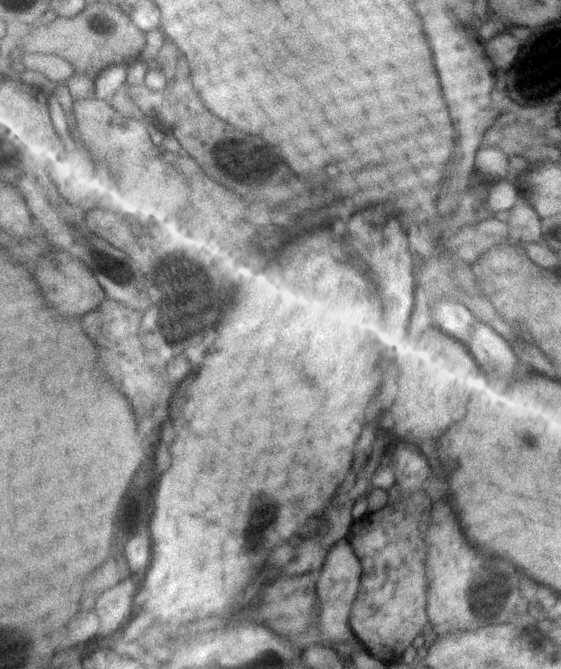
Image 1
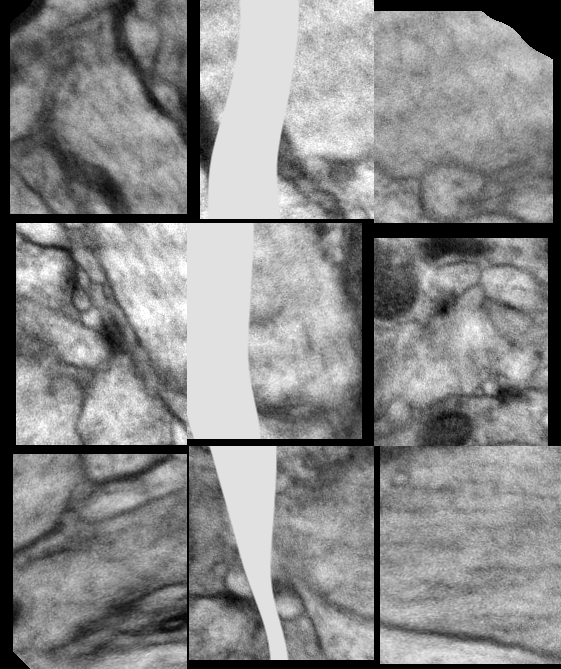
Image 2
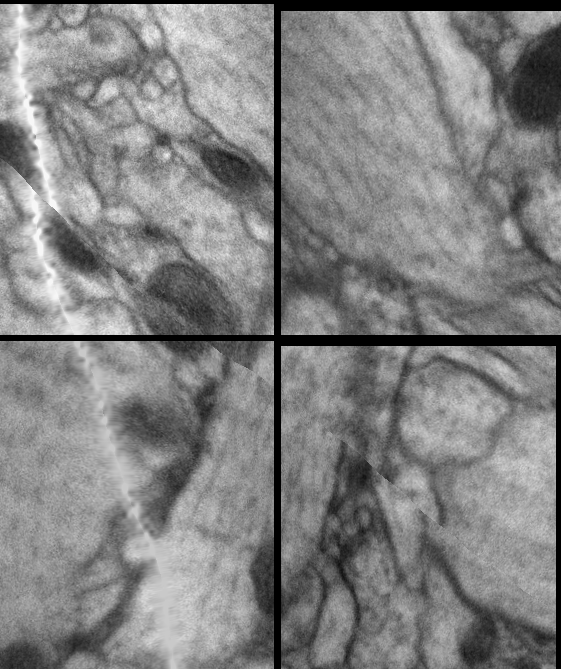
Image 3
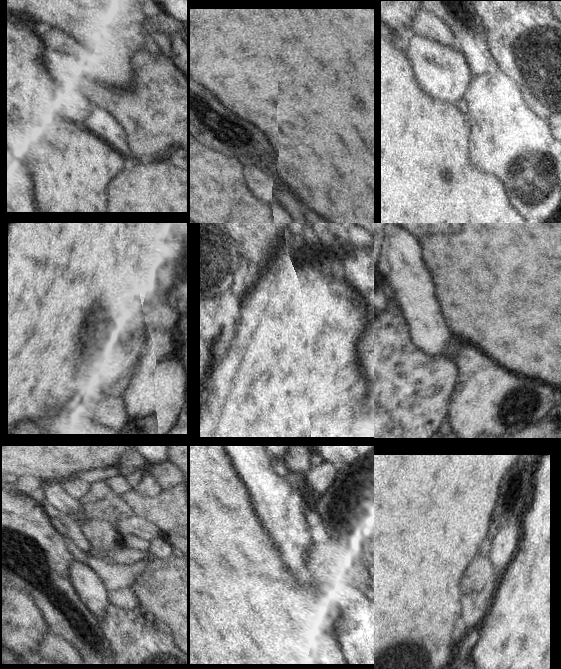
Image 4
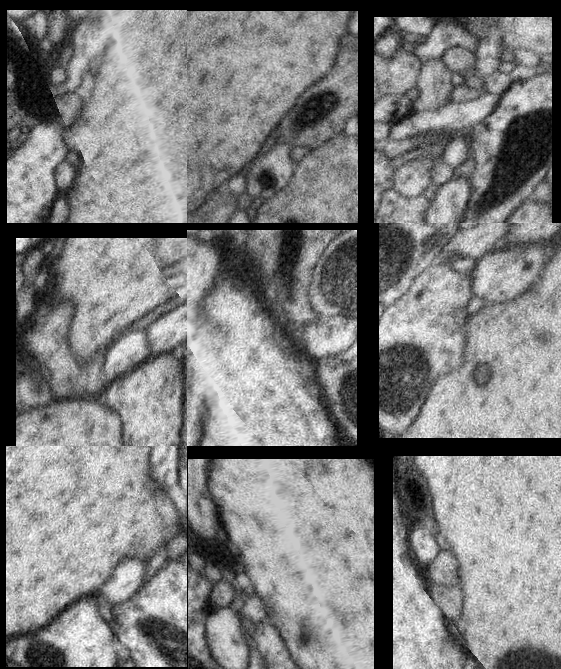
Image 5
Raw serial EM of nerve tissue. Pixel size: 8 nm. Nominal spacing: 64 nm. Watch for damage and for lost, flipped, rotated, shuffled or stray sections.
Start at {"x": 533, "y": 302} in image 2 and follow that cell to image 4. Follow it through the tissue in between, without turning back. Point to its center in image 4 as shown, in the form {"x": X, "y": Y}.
{"x": 91, "y": 591}

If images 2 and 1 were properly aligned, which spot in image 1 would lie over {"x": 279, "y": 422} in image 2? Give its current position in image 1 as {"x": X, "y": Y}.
{"x": 375, "y": 283}

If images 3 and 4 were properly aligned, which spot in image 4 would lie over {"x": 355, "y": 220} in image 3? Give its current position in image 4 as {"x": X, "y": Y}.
{"x": 360, "y": 202}

